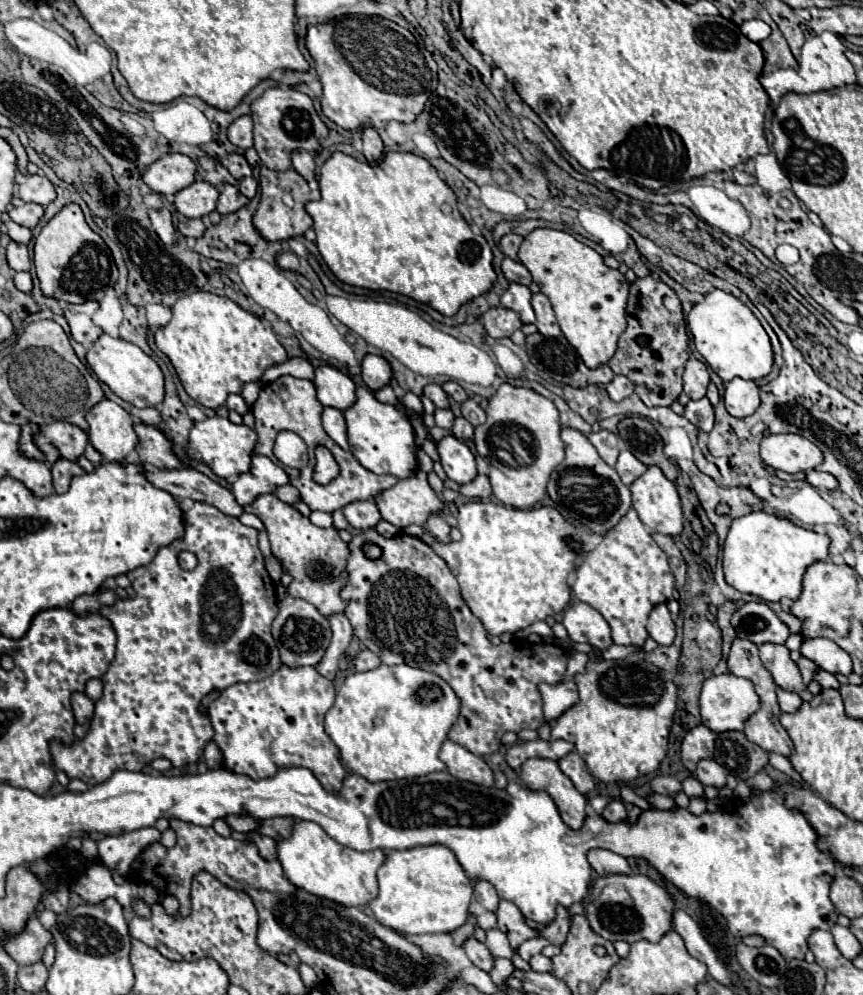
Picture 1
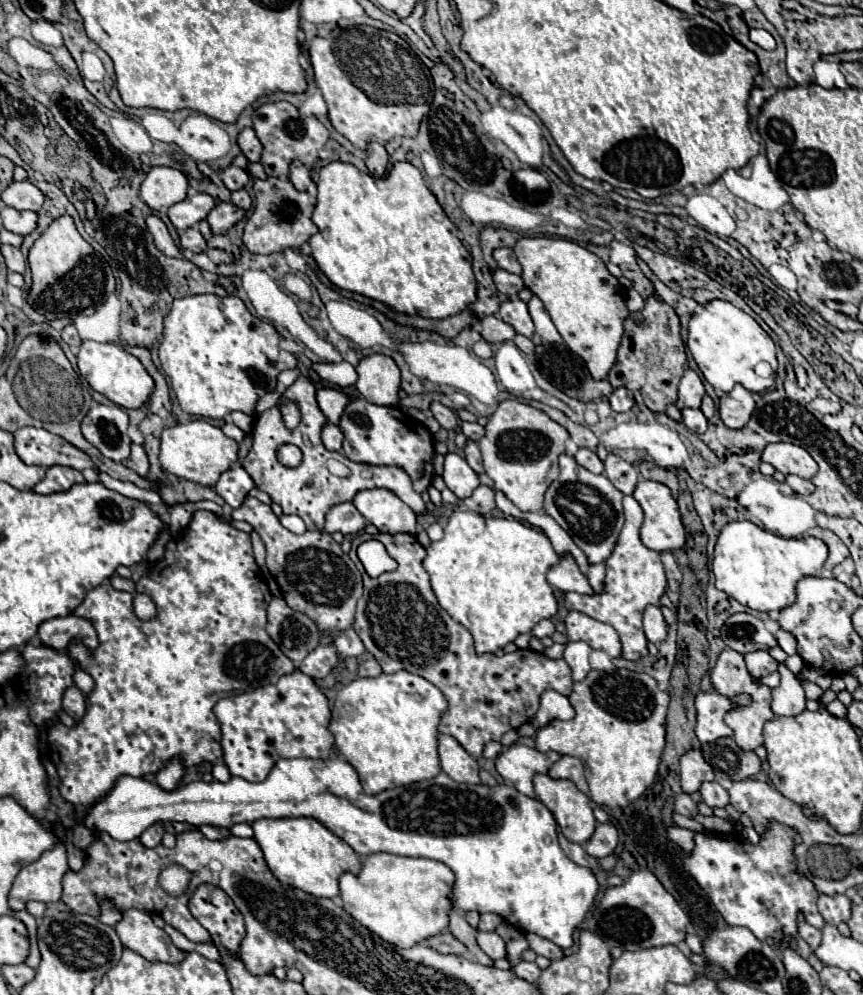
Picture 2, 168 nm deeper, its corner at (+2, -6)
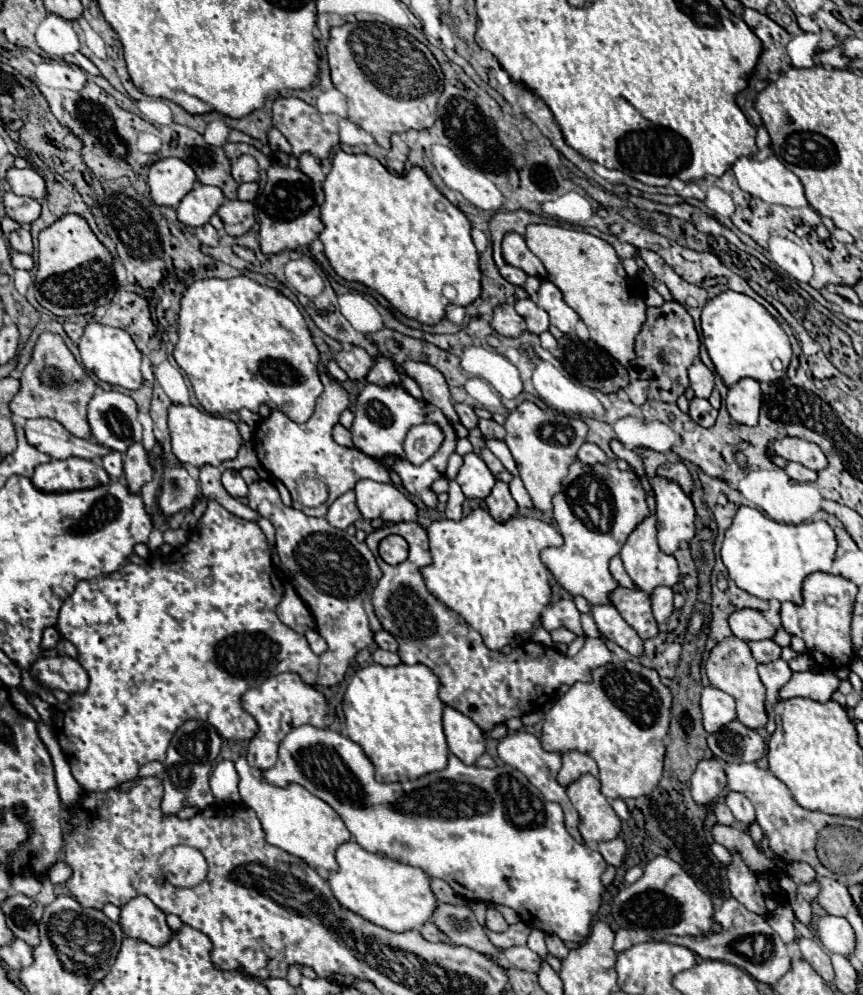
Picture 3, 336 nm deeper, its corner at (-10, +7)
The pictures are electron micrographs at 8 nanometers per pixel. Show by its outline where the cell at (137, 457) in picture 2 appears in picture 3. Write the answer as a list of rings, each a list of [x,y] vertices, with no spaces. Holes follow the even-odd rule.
[[[136,442],[128,448],[124,458],[124,474],[130,492],[140,492],[142,484],[154,478],[154,466],[150,464],[150,452],[142,446],[142,442]]]

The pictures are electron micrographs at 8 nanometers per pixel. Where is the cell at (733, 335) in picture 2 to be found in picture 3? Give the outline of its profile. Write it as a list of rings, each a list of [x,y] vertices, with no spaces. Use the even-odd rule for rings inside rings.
[[[730,290],[722,292],[708,300],[708,304],[702,308],[700,320],[704,346],[726,386],[732,386],[746,376],[758,382],[774,382],[786,374],[788,362],[792,358],[788,336],[774,316],[750,296]]]

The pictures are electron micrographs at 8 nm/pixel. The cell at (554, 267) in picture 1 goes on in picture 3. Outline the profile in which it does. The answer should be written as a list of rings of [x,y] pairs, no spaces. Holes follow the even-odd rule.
[[[530,224],[524,240],[546,268],[546,278],[560,288],[564,302],[588,326],[590,338],[604,348],[614,360],[626,366],[634,358],[634,338],[646,320],[646,304],[622,268],[616,250],[598,236],[582,230]]]

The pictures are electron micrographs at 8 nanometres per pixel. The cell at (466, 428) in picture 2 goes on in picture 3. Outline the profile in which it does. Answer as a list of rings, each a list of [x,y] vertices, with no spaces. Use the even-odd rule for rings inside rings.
[[[490,418],[490,420],[478,420],[478,428],[480,428],[480,432],[482,432],[484,436],[488,436],[488,438],[498,438],[498,440],[502,440],[502,438],[506,436],[504,426],[498,424],[498,422],[494,422],[492,418]]]

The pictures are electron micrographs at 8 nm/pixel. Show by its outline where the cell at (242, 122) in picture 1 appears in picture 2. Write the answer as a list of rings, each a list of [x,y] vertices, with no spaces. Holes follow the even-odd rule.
[[[244,129],[238,137],[238,145],[242,149],[242,153],[248,157],[248,161],[260,161],[262,157],[262,143],[258,141],[254,129]]]

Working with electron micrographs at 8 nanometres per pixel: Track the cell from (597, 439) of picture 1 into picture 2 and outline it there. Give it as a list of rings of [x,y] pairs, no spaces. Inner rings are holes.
[[[578,449],[578,453],[574,455],[574,461],[578,465],[582,465],[584,469],[592,471],[592,473],[602,473],[604,471],[604,463],[598,459],[598,455],[590,449]]]

